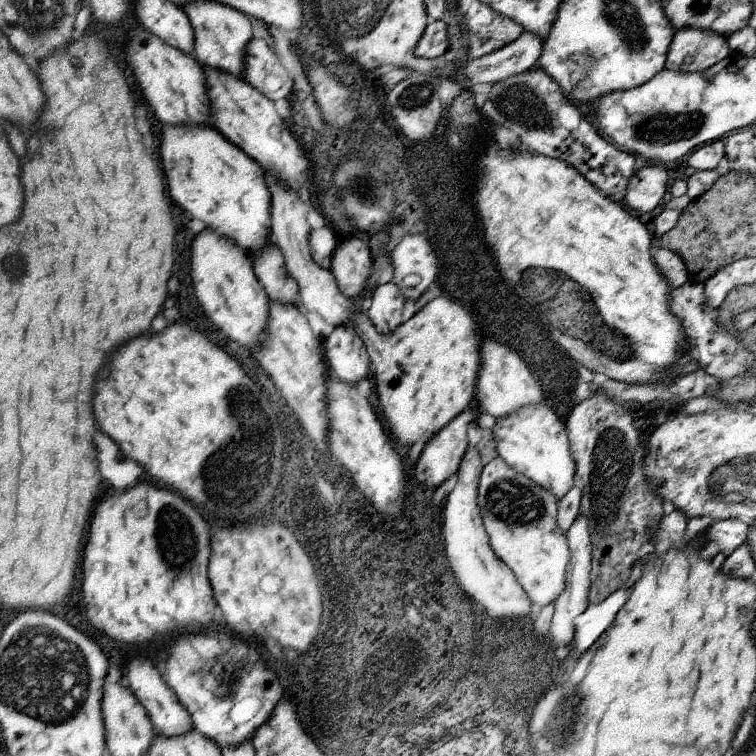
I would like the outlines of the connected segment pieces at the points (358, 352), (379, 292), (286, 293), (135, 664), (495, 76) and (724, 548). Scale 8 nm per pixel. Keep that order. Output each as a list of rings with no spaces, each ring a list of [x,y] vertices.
[[[355,326],[331,328],[325,338],[325,366],[347,384],[357,386],[359,380],[371,380],[371,364],[367,348],[361,342]]]
[[[383,284],[373,290],[373,296],[367,300],[365,314],[369,316],[371,324],[379,334],[389,336],[389,332],[395,332],[401,322],[401,310],[403,310],[405,298],[401,296],[401,290],[395,284]]]
[[[269,240],[269,246],[263,248],[259,256],[251,256],[255,276],[263,290],[267,292],[269,300],[273,302],[283,302],[283,304],[293,304],[295,296],[299,294],[299,286],[287,272],[287,264],[283,260],[283,254],[279,246]]]
[[[133,658],[125,666],[123,674],[125,674],[125,680],[127,680],[127,688],[133,692],[137,702],[141,702],[141,706],[147,710],[147,716],[149,716],[157,736],[169,736],[169,738],[171,736],[181,736],[181,734],[185,734],[185,732],[189,732],[193,728],[191,726],[191,716],[181,706],[175,692],[161,682],[155,666],[147,658]]]
[[[525,30],[517,40],[513,40],[511,44],[503,46],[497,52],[491,52],[479,60],[467,58],[463,66],[463,76],[467,78],[467,82],[463,82],[463,86],[469,88],[477,82],[495,84],[511,76],[517,76],[525,70],[531,70],[537,64],[541,50],[543,50],[541,38]]]
[[[721,520],[721,522],[713,522],[707,528],[707,534],[701,536],[701,544],[715,542],[717,550],[723,552],[725,556],[729,556],[737,546],[741,546],[745,542],[745,534],[749,532],[749,528],[745,526],[745,522],[739,520]]]

